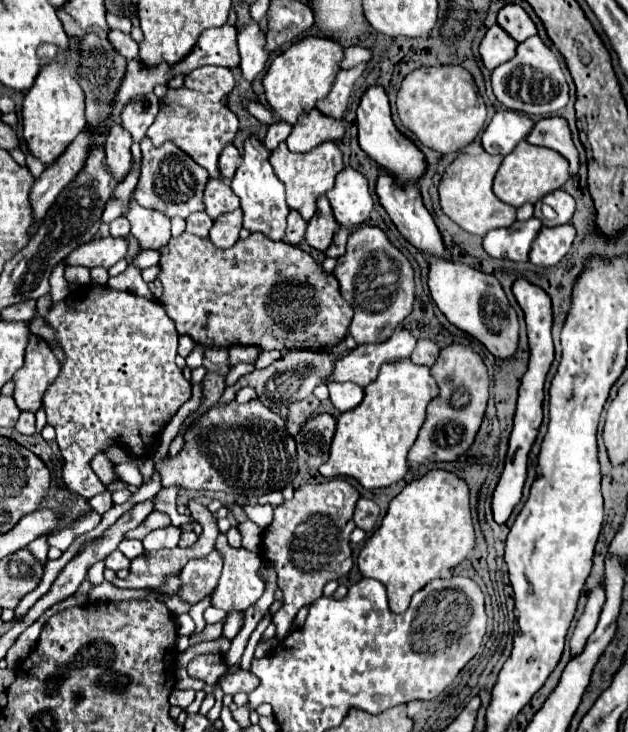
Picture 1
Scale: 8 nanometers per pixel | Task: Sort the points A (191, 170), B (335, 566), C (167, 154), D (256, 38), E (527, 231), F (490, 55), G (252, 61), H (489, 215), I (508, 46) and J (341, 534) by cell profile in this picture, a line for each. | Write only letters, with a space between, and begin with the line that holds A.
A C
B J
D G
E
F I
H

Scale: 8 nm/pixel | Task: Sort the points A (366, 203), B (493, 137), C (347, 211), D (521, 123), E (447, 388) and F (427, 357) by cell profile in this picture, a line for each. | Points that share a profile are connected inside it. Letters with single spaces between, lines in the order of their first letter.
A C
B D
E
F

